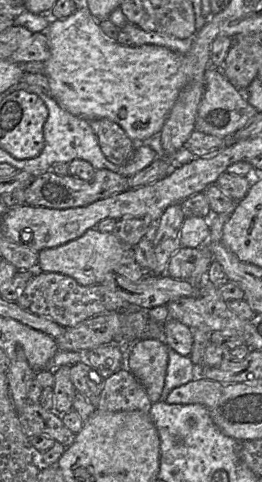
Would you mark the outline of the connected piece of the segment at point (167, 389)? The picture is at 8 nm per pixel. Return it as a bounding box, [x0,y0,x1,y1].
[160,347,204,402]

